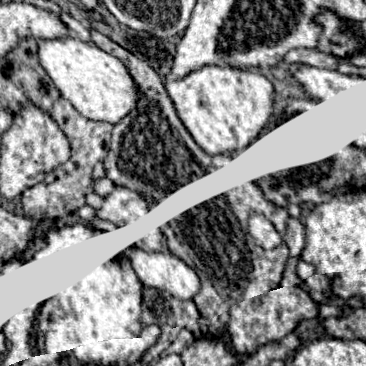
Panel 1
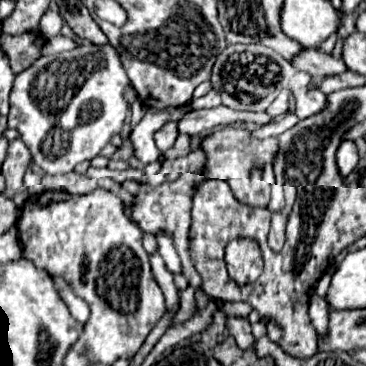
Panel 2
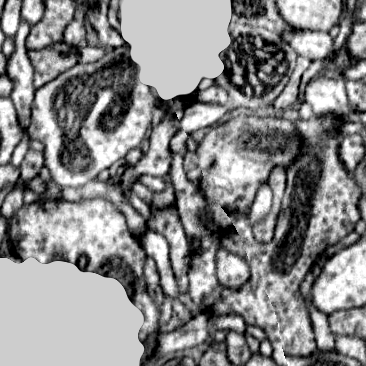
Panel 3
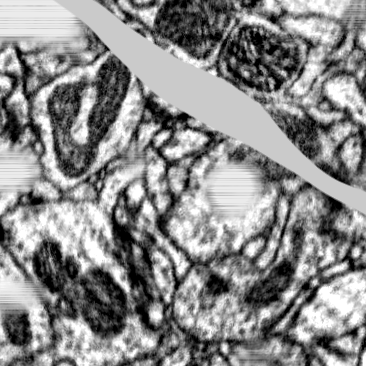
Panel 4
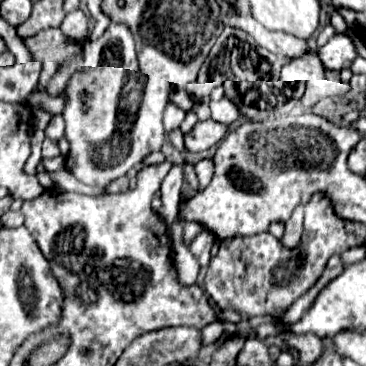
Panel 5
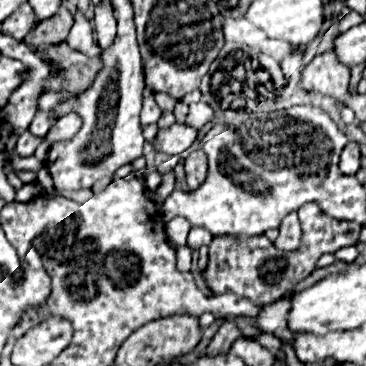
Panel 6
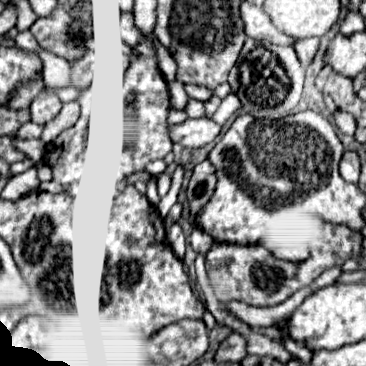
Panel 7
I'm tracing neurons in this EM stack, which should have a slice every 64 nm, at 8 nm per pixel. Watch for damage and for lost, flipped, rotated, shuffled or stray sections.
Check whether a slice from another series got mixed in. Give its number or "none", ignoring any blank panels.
1

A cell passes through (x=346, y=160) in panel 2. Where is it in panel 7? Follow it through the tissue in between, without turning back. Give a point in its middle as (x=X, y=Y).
(x=350, y=166)

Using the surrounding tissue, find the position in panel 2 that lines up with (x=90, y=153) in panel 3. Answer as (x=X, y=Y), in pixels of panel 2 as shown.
(x=74, y=143)

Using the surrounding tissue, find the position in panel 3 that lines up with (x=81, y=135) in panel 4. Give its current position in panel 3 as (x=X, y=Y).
(x=92, y=134)

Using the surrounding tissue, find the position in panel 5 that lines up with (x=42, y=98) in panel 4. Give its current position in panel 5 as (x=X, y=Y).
(x=62, y=91)

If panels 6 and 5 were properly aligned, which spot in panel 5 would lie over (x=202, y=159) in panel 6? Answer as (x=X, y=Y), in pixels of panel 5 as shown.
(x=209, y=170)

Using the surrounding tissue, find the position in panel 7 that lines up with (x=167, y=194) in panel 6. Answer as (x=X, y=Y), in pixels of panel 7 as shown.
(x=170, y=201)

